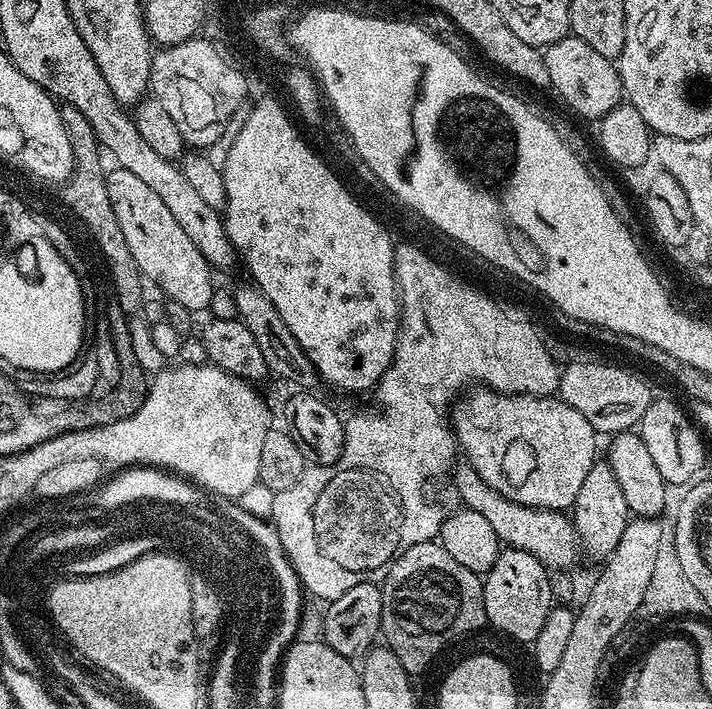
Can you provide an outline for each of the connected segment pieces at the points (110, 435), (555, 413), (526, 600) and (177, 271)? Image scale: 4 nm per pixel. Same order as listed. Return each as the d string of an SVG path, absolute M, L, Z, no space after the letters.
M180 362L176 366L168 366L155 373L154 379L147 385L144 404L132 416L82 430L84 444L80 444L80 448L84 448L84 452L92 452L92 458L105 466L120 464L118 466L151 466L171 470L215 497L239 498L260 483L258 461L262 455L262 442L273 423L268 404L244 377L235 376L211 362L202 365Z
M480 386L455 401L450 412L450 423L456 433L459 451L463 459L464 456L468 459L465 460L467 467L473 468L486 486L522 506L555 512L571 509L578 498L578 490L582 490L582 481L598 460L598 434L590 422L586 422L574 406L552 396L513 396L510 392L495 392L493 388Z
M505 547L499 551L492 568L482 576L484 615L487 623L493 624L497 629L492 628L505 637L513 636L516 640L535 642L554 607L548 581L549 573L549 569L526 550Z
M113 167L111 171L106 176L110 206L114 208L114 218L118 218L118 226L122 226L126 246L130 246L130 254L141 273L151 283L153 280L165 292L163 295L167 299L186 306L186 310L193 314L203 313L214 287L212 265L198 254L198 246L190 242L190 237L183 232L182 226L178 226L170 209L158 194L154 194L154 190L150 190L150 186L145 186L137 176L130 174L130 170Z

